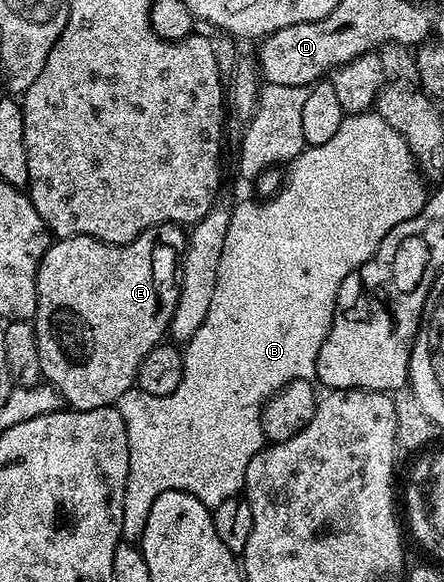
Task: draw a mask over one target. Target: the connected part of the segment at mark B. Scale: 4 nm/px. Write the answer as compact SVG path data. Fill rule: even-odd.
M377 112L351 114L343 117L340 128L328 144L320 144L303 150L300 156L285 167L284 177L281 179L277 194L267 197L262 202L242 202L238 207L230 210L228 232L224 236L224 252L220 252L220 268L216 268L216 292L212 292L212 305L208 308L206 322L196 328L196 332L185 343L182 350L184 372L176 392L168 396L152 398L137 388L124 392L117 400L120 416L124 416L124 428L128 432L128 480L124 492L124 520L122 521L122 538L126 540L141 539L148 512L156 500L169 490L183 490L196 500L200 500L211 508L224 504L224 500L239 497L246 485L248 464L256 452L260 452L264 445L262 436L262 407L266 401L279 390L283 390L290 382L296 380L310 380L316 375L316 360L320 356L320 348L328 336L330 326L334 322L334 305L340 284L344 276L361 268L371 256L378 251L378 246L396 228L396 224L404 224L404 220L412 220L424 208L428 197L427 183L424 175L414 161L412 152L400 132L396 132L386 123Z

